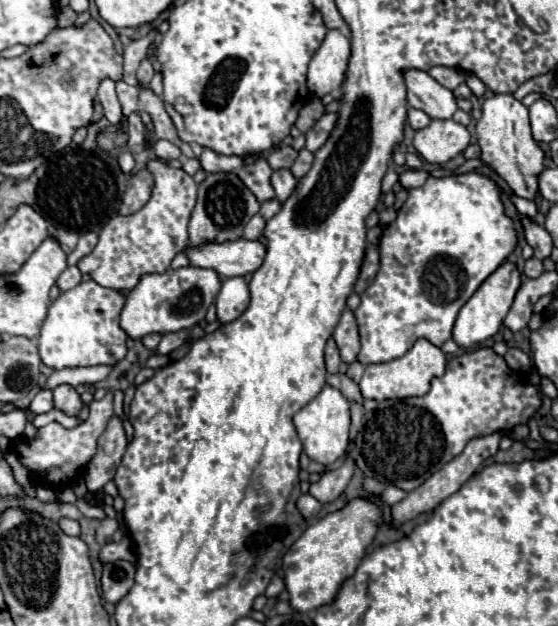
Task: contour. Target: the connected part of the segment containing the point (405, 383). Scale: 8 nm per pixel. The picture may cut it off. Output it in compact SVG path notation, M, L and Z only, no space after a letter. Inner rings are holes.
M421 338L405 356L395 358L391 362L383 362L383 364L369 364L359 382L359 388L363 398L373 398L373 400L387 400L387 398L403 400L409 396L423 396L425 392L429 392L431 380L445 372L445 364L447 364L447 358L441 352L441 348Z

